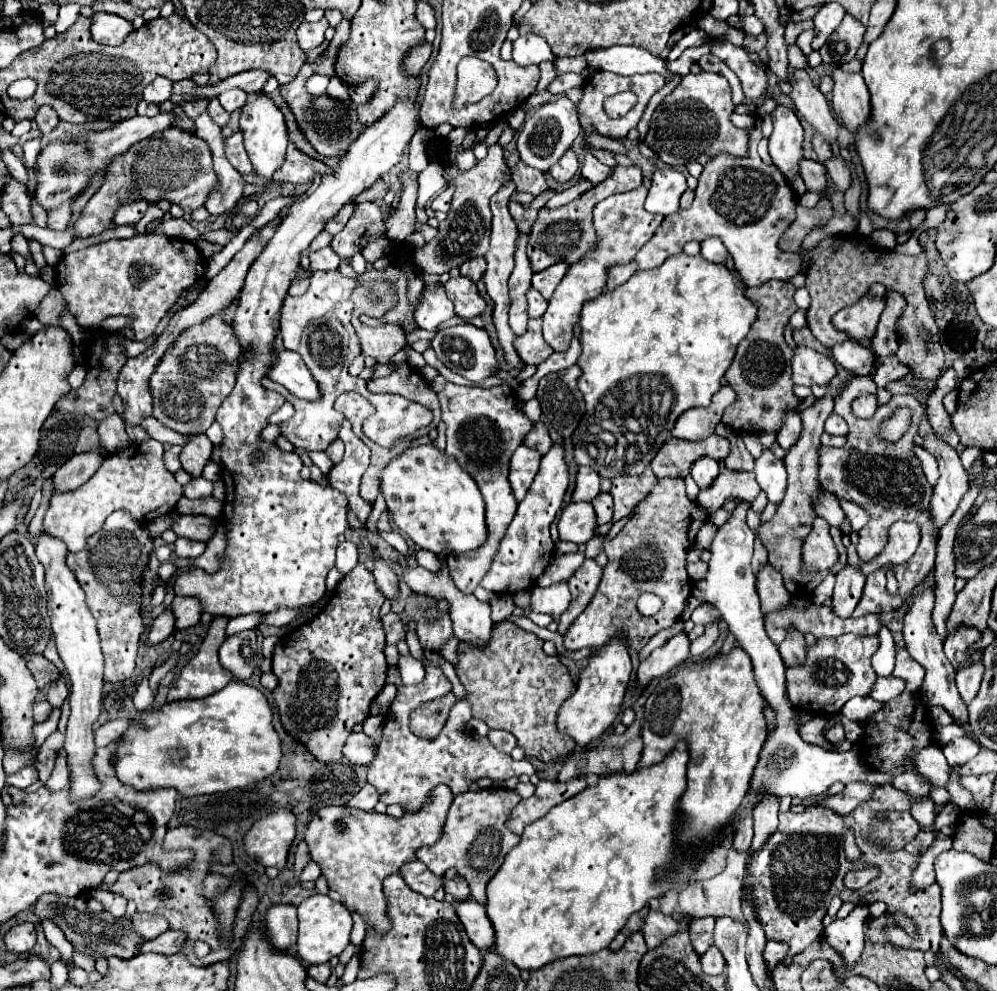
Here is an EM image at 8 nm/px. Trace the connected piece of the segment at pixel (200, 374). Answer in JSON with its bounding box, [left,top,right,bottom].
[150,315,242,435]

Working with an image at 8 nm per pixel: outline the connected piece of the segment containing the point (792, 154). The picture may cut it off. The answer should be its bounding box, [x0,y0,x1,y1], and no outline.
[770,105,804,177]

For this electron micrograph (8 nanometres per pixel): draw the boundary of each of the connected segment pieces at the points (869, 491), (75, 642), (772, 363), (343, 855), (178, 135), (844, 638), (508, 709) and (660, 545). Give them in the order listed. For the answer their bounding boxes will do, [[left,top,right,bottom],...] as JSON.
[[820,377,938,617],[36,531,104,799],[722,281,802,433],[306,785,454,933],[74,127,216,237],[786,635,880,717],[456,621,576,761],[564,479,708,651]]

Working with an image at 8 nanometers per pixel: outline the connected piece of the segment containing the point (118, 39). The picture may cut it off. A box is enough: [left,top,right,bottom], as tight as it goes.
[92,13,134,45]

